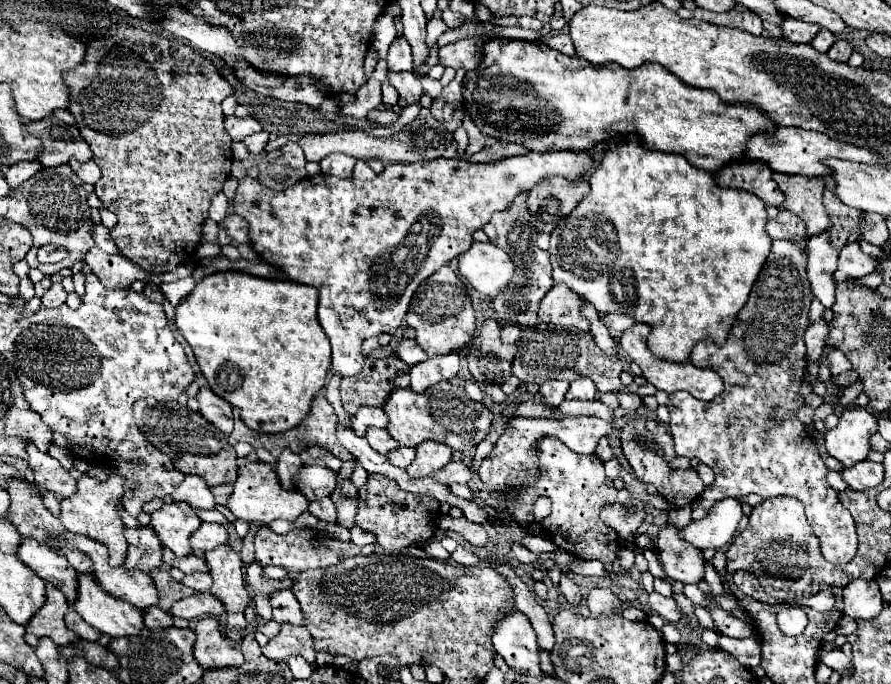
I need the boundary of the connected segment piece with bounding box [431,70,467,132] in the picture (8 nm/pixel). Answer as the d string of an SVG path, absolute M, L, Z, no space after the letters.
M457 70L455 78L443 88L441 96L433 100L431 114L439 120L449 132L455 132L463 120L463 78L465 70Z

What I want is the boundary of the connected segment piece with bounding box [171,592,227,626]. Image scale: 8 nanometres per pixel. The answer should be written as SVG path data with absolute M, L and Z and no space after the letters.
M209 592L195 594L175 602L171 608L171 614L185 620L199 620L203 616L213 616L213 618L219 618L221 626L227 622L227 612L223 610L223 604Z

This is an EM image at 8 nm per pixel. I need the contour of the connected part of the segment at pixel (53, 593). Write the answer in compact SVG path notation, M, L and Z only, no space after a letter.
M47 584L45 598L47 598L45 604L37 610L37 614L25 626L25 630L27 630L25 640L31 646L37 646L37 640L41 636L49 636L57 646L77 642L79 636L73 630L69 630L63 622L63 616L69 610L69 602L67 602L67 598L63 598L63 592L55 590L55 586L51 586L51 584Z

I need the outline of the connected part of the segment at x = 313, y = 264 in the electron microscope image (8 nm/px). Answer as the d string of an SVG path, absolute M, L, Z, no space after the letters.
M529 152L525 156L513 156L513 158L507 158L507 160L501 160L501 162L485 162L485 164L471 164L467 162L465 158L435 158L431 162L417 162L417 164L387 164L385 170L375 178L375 180L355 180L355 178L335 178L335 176L327 176L327 174L317 174L317 176L311 176L311 178L303 178L301 182L277 192L277 190L271 190L267 186L263 186L257 178L251 178L251 176L245 176L239 180L239 186L237 186L237 194L235 194L235 214L243 216L247 222L249 222L249 234L251 234L251 246L255 248L255 252L261 256L261 260L265 260L267 264L279 268L281 272L285 272L293 282L303 282L303 284L311 284L319 290L319 310L317 310L317 316L319 316L319 324L321 328L325 330L325 334L329 336L331 340L331 348L333 348L333 362L331 362L331 370L335 374L341 374L341 376L353 376L357 374L361 368L363 368L363 352L361 352L361 344L365 338L369 336L379 336L383 332L387 334L395 334L399 330L399 326L403 324L403 318L407 314L407 308L409 308L409 302L411 302L411 296L415 294L417 286L429 278L433 272L437 272L443 264L447 264L449 260L453 260L455 256L463 254L473 238L471 234L479 228L483 228L493 212L497 210L505 210L513 198L523 192L523 190L531 190L537 182L541 182L545 176L565 176L569 180L575 180L577 176L581 176L585 170L589 170L591 166L591 156L587 152L545 152L545 154L537 154L537 152Z

